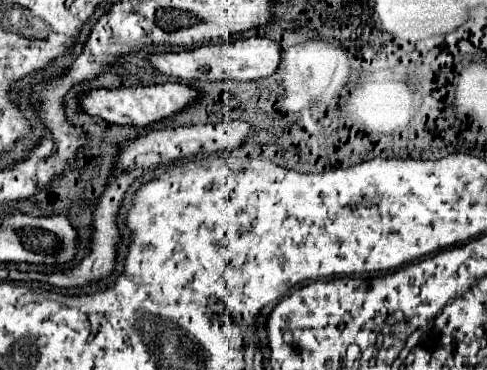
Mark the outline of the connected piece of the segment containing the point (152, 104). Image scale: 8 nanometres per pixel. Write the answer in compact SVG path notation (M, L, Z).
M164 83L154 87L118 87L118 89L90 89L78 97L82 111L88 115L98 115L104 121L118 123L118 125L138 125L146 127L154 121L160 121L164 117L170 117L178 113L182 107L190 105L198 97L198 91L192 87L186 87L182 83Z

